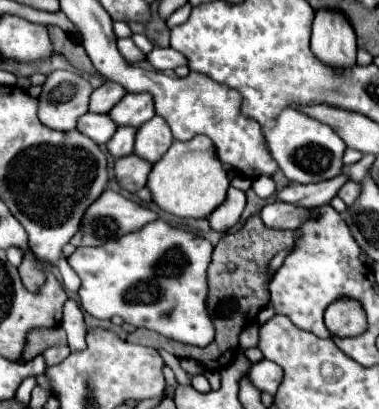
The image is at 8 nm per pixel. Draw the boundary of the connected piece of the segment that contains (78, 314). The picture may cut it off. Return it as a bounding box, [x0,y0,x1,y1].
[61,299,87,351]

